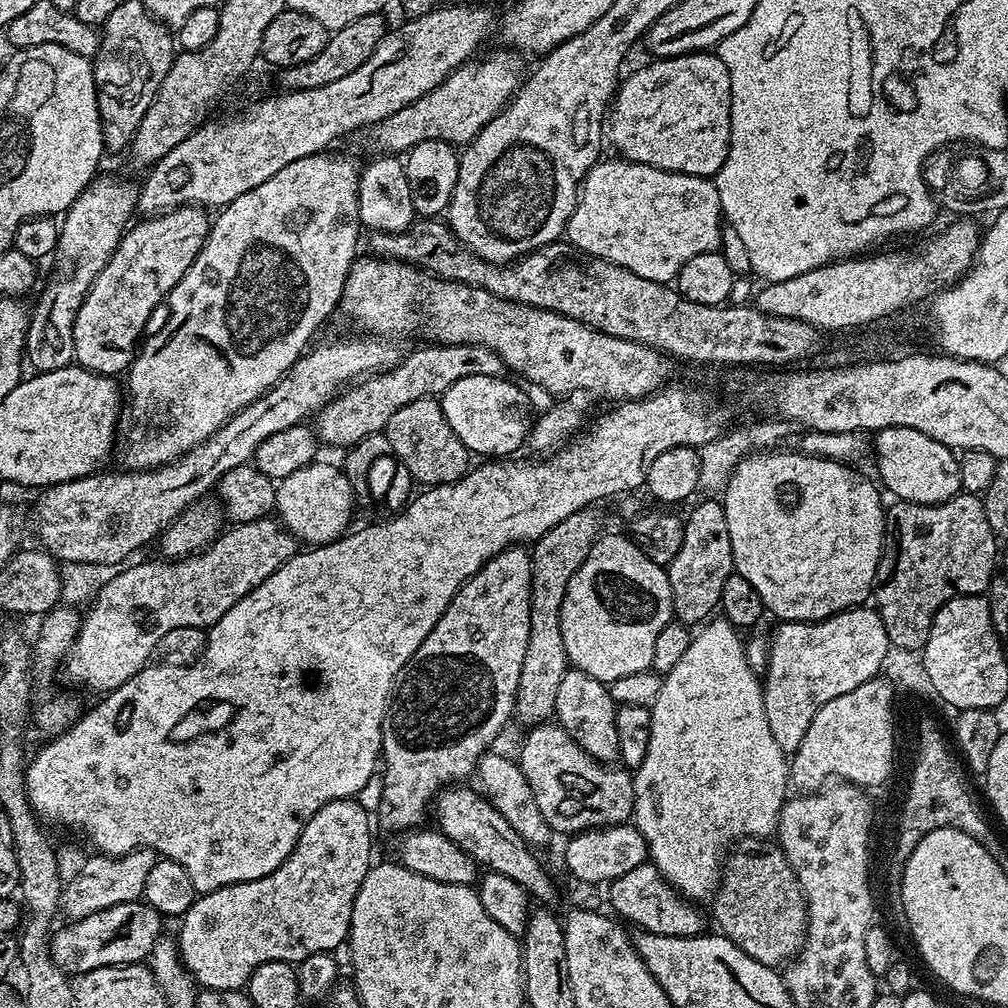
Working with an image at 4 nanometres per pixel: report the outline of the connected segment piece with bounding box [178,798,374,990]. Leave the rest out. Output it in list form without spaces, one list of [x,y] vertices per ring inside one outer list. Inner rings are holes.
[[[355,798],[330,802],[326,806],[322,806],[322,810],[318,810],[318,814],[314,814],[314,818],[310,818],[310,822],[306,822],[306,826],[294,846],[294,850],[288,856],[288,860],[282,862],[282,866],[278,866],[278,870],[266,874],[266,878],[222,886],[213,892],[197,895],[195,902],[190,906],[190,910],[179,921],[180,936],[178,935],[178,945],[180,960],[185,972],[189,973],[201,989],[240,990],[247,985],[254,969],[262,966],[263,963],[284,962],[296,966],[299,965],[301,960],[310,958],[314,954],[322,954],[323,952],[329,954],[335,953],[337,951],[335,948],[339,944],[341,947],[347,941],[354,898],[358,894],[358,890],[362,886],[362,882],[366,878],[368,869],[374,860],[374,857],[372,857],[372,828],[368,825],[368,820],[370,820],[370,813]]]

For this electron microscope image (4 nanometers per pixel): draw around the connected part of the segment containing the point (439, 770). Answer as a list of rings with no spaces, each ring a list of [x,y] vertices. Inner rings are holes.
[[[513,546],[500,552],[494,558],[490,558],[485,564],[478,569],[478,571],[466,581],[463,586],[458,590],[458,594],[454,594],[454,598],[450,602],[450,606],[446,606],[446,614],[442,614],[442,618],[438,618],[438,622],[434,626],[434,630],[430,633],[427,638],[422,642],[422,646],[418,646],[418,650],[414,650],[414,654],[410,658],[410,662],[406,662],[402,666],[402,670],[396,676],[396,681],[392,683],[392,695],[388,698],[388,709],[384,715],[384,725],[382,726],[382,746],[380,751],[382,753],[382,775],[384,777],[384,785],[382,786],[382,802],[378,809],[378,817],[380,816],[380,824],[388,832],[396,832],[395,834],[403,834],[409,830],[416,830],[421,827],[420,824],[424,820],[424,815],[429,815],[430,805],[435,801],[436,797],[444,791],[445,788],[449,787],[453,782],[460,782],[463,776],[471,777],[476,770],[476,764],[479,762],[481,756],[485,752],[489,751],[493,747],[492,744],[500,736],[500,731],[507,726],[508,720],[510,724],[510,717],[513,715],[516,706],[516,691],[518,690],[518,674],[522,674],[522,662],[526,662],[526,642],[530,642],[530,578],[532,577],[532,557],[529,549],[524,546]]]

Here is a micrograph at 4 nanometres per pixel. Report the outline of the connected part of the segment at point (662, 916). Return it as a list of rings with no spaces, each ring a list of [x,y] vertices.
[[[651,862],[634,866],[634,870],[611,881],[607,888],[608,900],[613,908],[611,911],[621,921],[629,920],[634,926],[633,929],[663,936],[698,936],[705,931],[704,916],[696,909],[699,907],[681,896]]]

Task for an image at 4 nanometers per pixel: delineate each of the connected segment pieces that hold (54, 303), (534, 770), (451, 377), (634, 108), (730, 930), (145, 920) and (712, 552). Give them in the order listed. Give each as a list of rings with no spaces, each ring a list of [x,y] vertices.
[[[97,175],[92,183],[84,189],[80,197],[68,207],[59,221],[59,236],[57,238],[54,261],[56,260],[56,273],[52,281],[39,289],[40,297],[36,300],[36,309],[31,309],[28,330],[24,338],[24,351],[27,363],[33,364],[36,372],[49,372],[50,370],[62,370],[71,365],[73,361],[73,326],[76,314],[90,290],[90,286],[98,278],[100,271],[106,266],[106,262],[114,254],[114,250],[120,245],[120,239],[129,227],[128,219],[138,208],[140,189],[134,183],[127,184],[116,176]]]
[[[545,722],[537,724],[527,729],[528,737],[524,740],[524,745],[520,748],[520,756],[518,755],[518,763],[520,768],[526,774],[526,782],[530,782],[530,790],[534,790],[534,802],[538,802],[538,810],[542,810],[542,818],[546,818],[546,822],[552,828],[553,833],[568,832],[567,834],[575,834],[578,832],[586,832],[597,828],[608,828],[612,824],[625,823],[632,816],[632,807],[634,806],[634,786],[632,785],[633,773],[623,766],[609,766],[601,764],[599,760],[590,758],[590,754],[586,754],[586,750],[582,750],[578,746],[578,742],[574,742],[574,738],[570,738],[570,734],[566,734],[566,730],[561,728],[555,722]]]
[[[433,343],[424,347],[428,348],[420,348],[409,356],[407,353],[395,368],[369,375],[329,400],[314,416],[314,432],[319,443],[347,450],[362,438],[383,432],[393,414],[410,402],[427,396],[439,397],[462,378],[504,376],[506,372],[502,358],[481,344]]]
[[[705,50],[702,52],[687,52],[684,56],[670,56],[656,58],[645,68],[632,72],[623,77],[622,83],[617,87],[616,95],[610,105],[610,140],[617,148],[619,155],[633,164],[645,164],[654,166],[658,170],[677,172],[678,174],[690,174],[691,176],[715,177],[716,171],[726,162],[726,154],[730,146],[730,70],[726,70],[726,62],[717,56],[715,51]]]
[[[771,839],[736,841],[723,861],[720,882],[711,904],[712,916],[720,927],[717,929],[767,968],[779,969],[787,965],[804,946],[804,936],[808,932],[808,902],[784,851]]]
[[[143,902],[98,910],[81,920],[65,923],[65,928],[51,937],[52,961],[66,974],[83,974],[115,964],[139,964],[149,959],[151,948],[162,936],[160,923],[160,913]]]
[[[719,499],[704,500],[693,506],[692,513],[684,520],[682,550],[674,554],[674,562],[666,566],[666,571],[672,595],[673,617],[681,624],[703,625],[719,609],[722,586],[734,571],[730,530],[726,526],[724,506]]]

